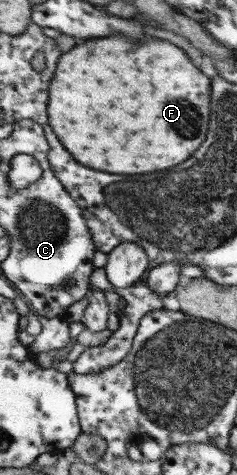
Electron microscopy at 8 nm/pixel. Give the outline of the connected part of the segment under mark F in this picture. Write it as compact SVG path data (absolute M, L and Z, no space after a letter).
M119 34L113 38L93 38L77 44L61 58L51 86L51 126L55 134L61 134L61 142L71 150L73 158L85 162L85 166L93 166L93 170L111 174L143 174L151 172L151 166L165 170L189 158L203 142L209 120L209 82L210 78L189 62L185 52L169 41L127 40Z

